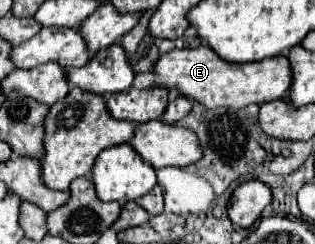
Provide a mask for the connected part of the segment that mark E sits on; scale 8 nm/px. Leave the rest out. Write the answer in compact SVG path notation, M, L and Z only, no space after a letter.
M200 44L192 50L170 50L162 54L154 66L154 84L158 88L172 90L176 88L182 96L200 102L206 108L246 108L248 104L264 104L268 100L284 98L288 94L288 58L264 58L264 62L233 64L220 62L208 46Z

